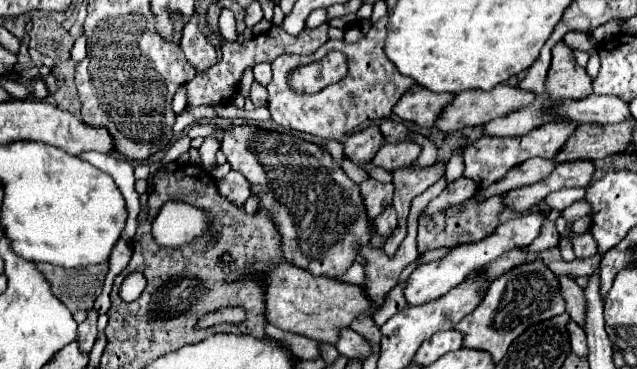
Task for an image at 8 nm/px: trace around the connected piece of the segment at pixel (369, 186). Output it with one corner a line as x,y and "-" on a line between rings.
366,178
360,184
360,192
364,194
364,202
368,204
368,216
378,216
388,202
392,202
392,184
390,182
378,182
374,178

